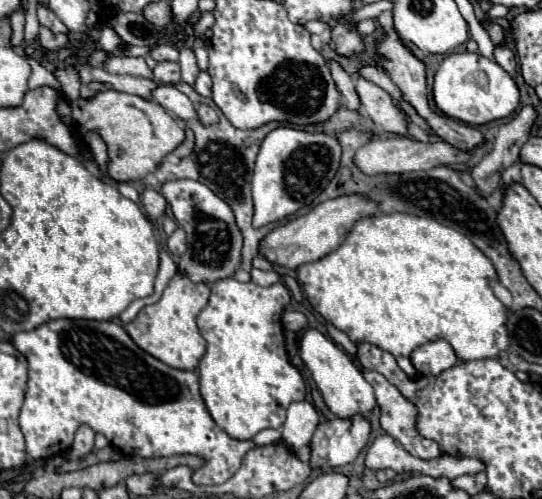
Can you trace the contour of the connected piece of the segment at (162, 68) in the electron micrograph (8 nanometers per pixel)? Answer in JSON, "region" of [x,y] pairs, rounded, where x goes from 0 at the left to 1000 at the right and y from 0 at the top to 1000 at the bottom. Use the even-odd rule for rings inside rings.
{"region":[[[295,124],[280,144],[303,168],[328,168],[332,164],[332,132],[328,132],[328,124]]]}

